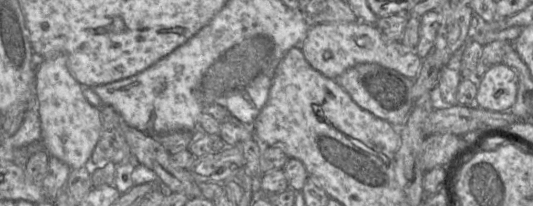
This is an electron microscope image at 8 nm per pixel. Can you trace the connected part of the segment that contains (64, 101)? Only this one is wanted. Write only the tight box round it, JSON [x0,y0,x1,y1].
[35,55,101,170]

